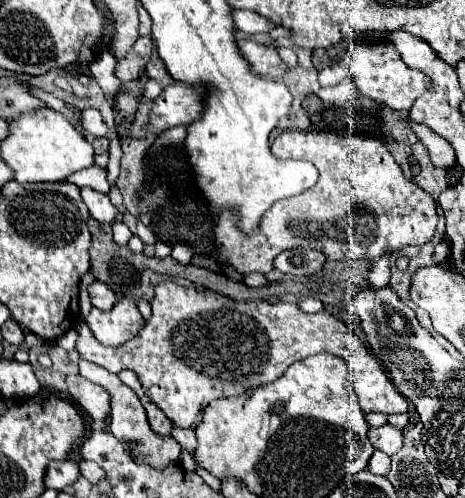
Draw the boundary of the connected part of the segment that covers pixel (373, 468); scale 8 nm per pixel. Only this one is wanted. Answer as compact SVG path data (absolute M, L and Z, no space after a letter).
M376 450L376 452L372 454L370 462L368 462L368 470L370 470L372 474L386 476L388 470L390 470L390 456L384 454L384 452L380 452L380 450Z

